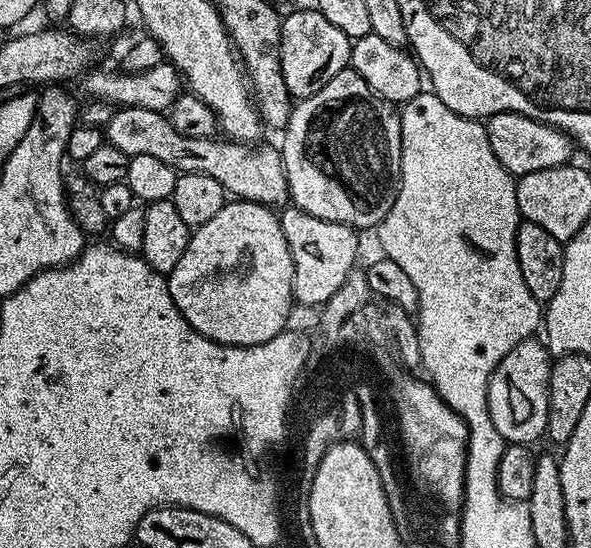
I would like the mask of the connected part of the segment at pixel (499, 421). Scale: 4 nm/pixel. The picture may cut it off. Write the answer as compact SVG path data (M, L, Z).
M530 339L511 347L489 380L489 410L495 431L511 445L532 446L546 436L549 410L549 366L551 354L540 340Z

